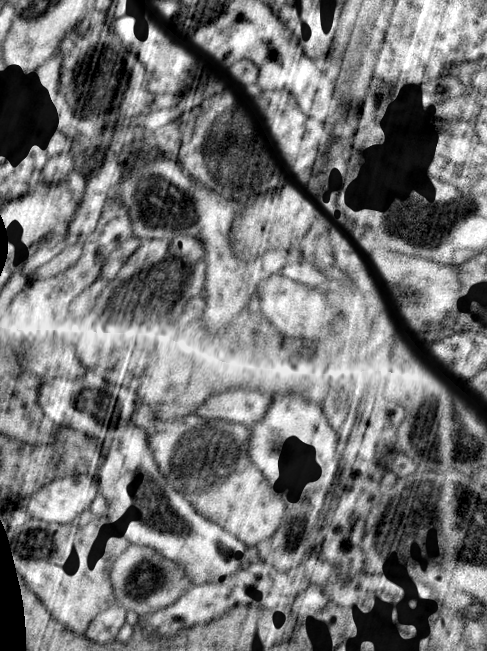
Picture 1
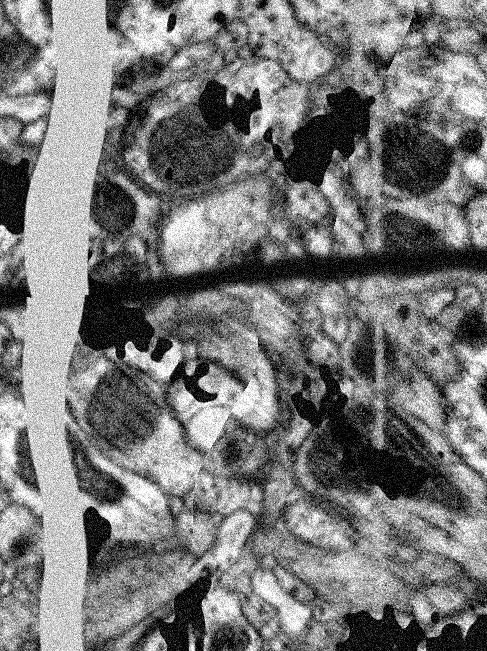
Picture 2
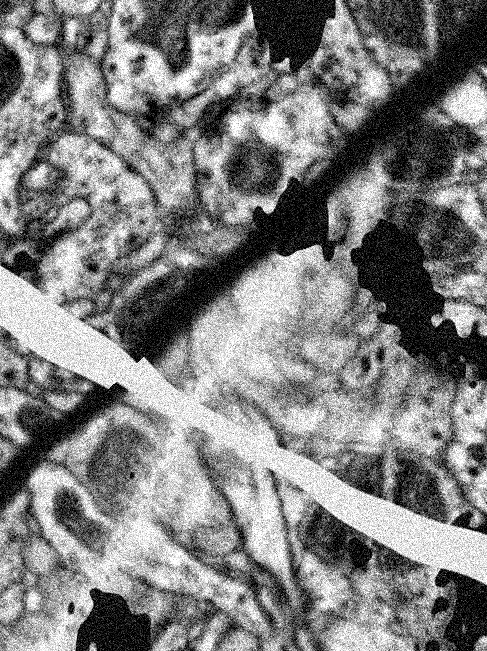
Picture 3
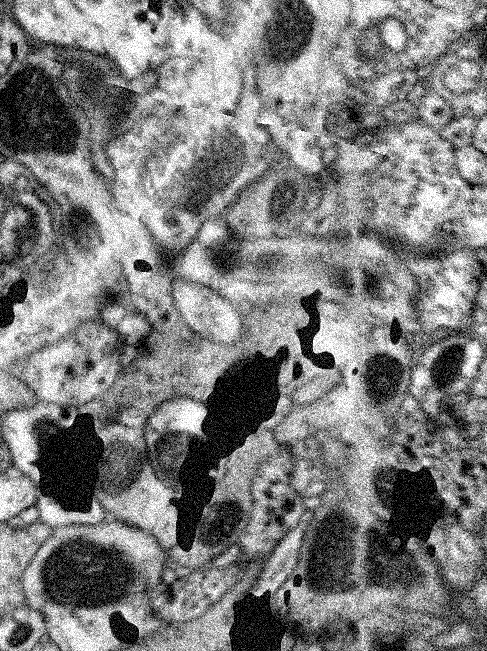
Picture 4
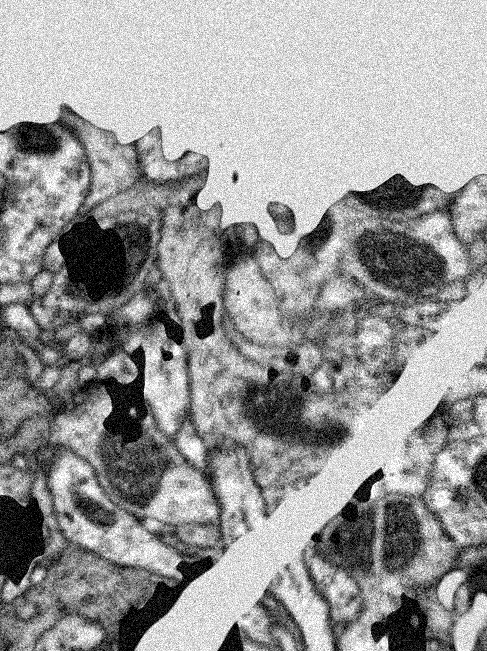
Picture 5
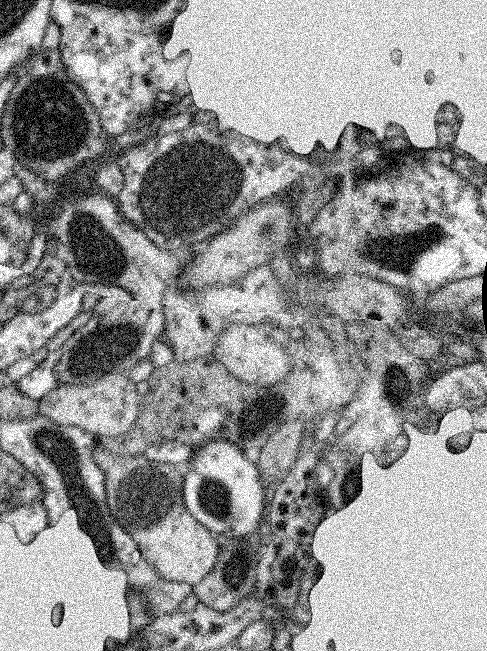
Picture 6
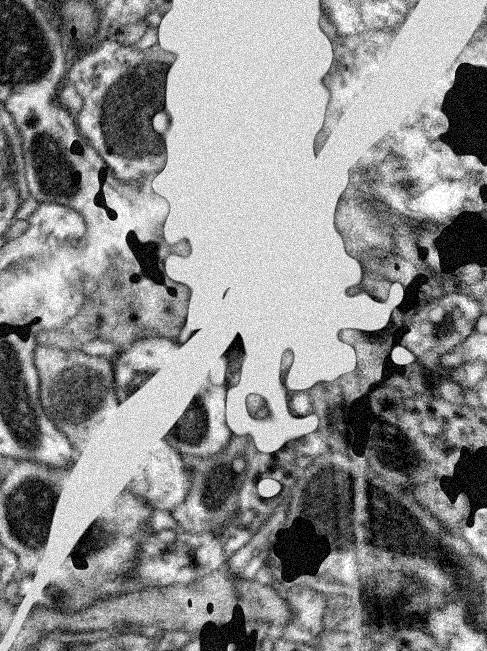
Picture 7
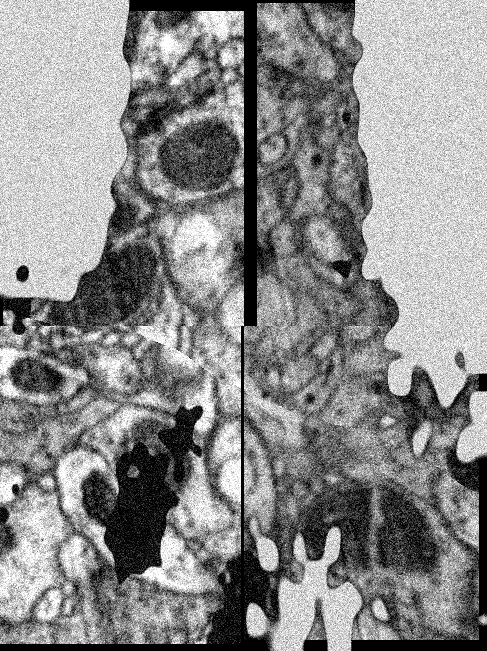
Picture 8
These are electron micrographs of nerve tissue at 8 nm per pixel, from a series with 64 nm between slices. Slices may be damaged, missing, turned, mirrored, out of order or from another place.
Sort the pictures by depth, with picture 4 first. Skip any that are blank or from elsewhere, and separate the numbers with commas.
4, 7, 6, 1, 2, 8, 3, 5

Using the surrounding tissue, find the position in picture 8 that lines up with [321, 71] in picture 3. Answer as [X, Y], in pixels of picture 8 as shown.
[269, 55]

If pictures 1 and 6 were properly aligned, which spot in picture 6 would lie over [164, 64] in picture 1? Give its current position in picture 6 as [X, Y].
[110, 106]

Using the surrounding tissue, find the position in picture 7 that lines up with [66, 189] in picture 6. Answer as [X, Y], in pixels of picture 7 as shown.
[29, 111]

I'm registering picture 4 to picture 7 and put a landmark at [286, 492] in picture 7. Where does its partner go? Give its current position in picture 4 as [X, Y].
[287, 533]

